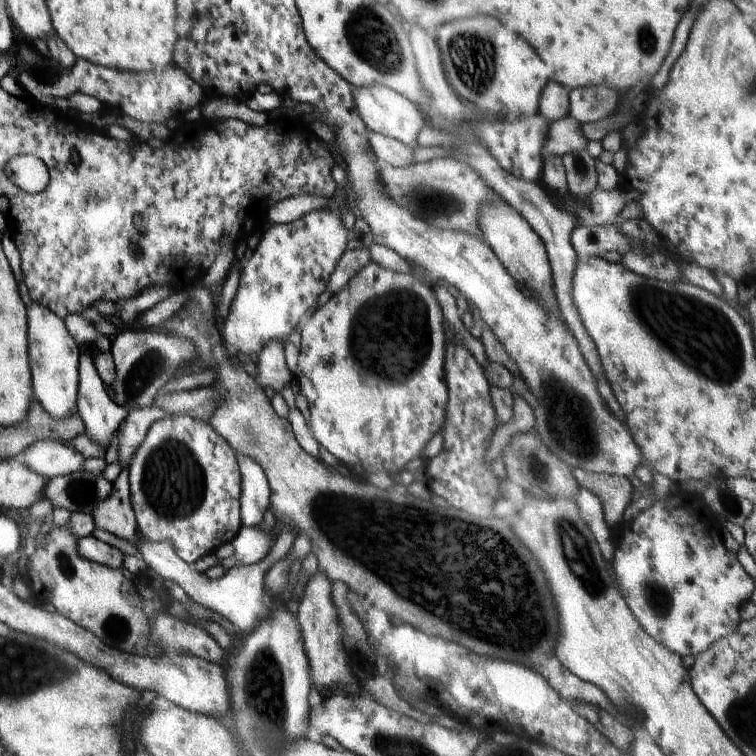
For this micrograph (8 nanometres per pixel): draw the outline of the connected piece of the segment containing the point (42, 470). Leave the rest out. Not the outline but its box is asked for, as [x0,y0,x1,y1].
[15,440,85,480]

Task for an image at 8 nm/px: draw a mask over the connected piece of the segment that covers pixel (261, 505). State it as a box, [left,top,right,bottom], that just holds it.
[237,455,270,527]

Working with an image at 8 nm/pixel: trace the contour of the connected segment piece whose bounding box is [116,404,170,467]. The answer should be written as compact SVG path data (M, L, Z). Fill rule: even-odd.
M156 404L144 409L135 409L129 412L127 418L118 428L118 463L121 467L128 467L132 456L144 441L150 426L158 420L168 417L164 410Z

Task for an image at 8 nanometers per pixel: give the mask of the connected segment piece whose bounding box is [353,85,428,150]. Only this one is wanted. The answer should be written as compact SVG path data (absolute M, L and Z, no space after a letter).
M373 85L370 87L353 88L355 94L355 104L357 114L362 121L367 124L367 128L374 133L385 135L401 144L416 150L420 130L428 124L426 116L422 114L410 100L404 96L393 92L390 88L383 85Z

